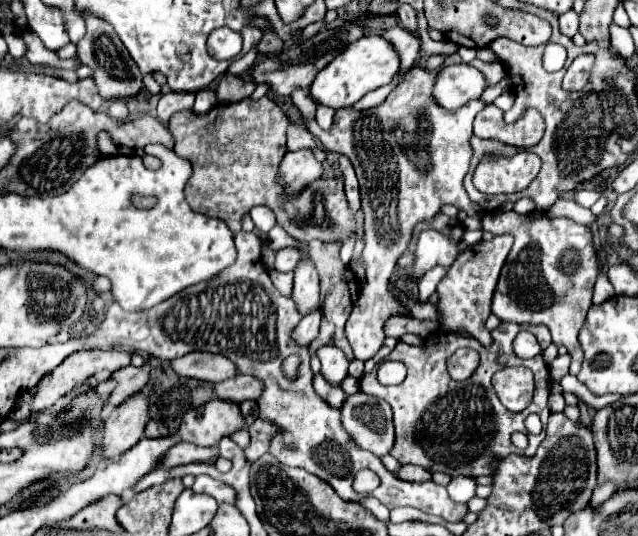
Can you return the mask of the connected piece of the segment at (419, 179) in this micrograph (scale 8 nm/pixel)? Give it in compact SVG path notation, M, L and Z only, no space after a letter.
M412 68L404 82L398 84L388 98L368 110L340 110L330 130L318 126L313 109L316 104L297 89L290 97L304 116L304 123L314 138L322 142L328 152L344 154L358 176L362 210L364 210L364 250L366 260L366 288L358 296L346 334L354 356L360 360L372 358L384 340L384 324L392 316L409 316L402 300L390 294L388 282L402 252L408 248L412 228L420 220L430 220L440 212L442 204L452 204L468 212L468 216L482 216L478 204L468 198L462 180L470 168L472 158L472 122L486 106L482 100L472 100L456 112L436 106L430 96L436 72Z

